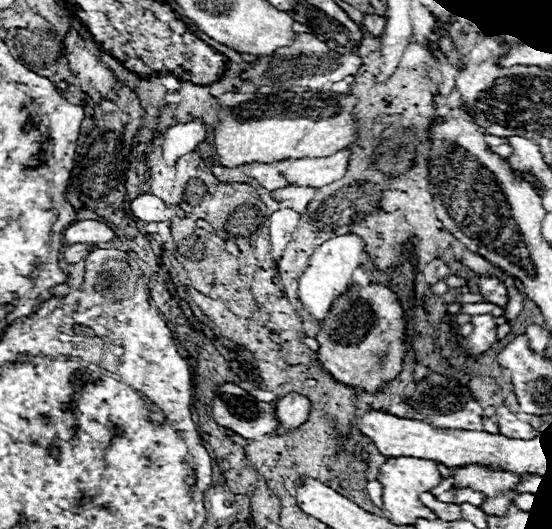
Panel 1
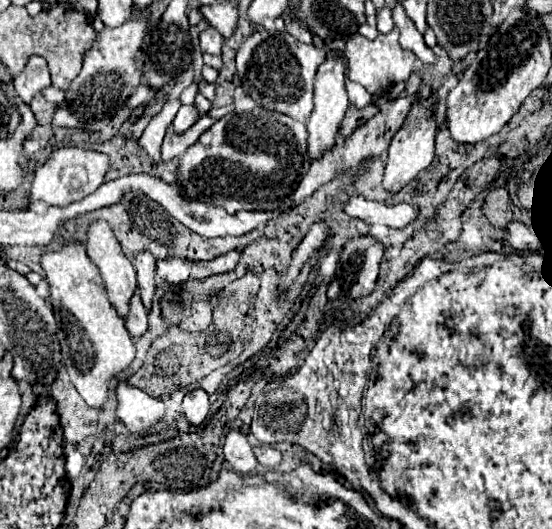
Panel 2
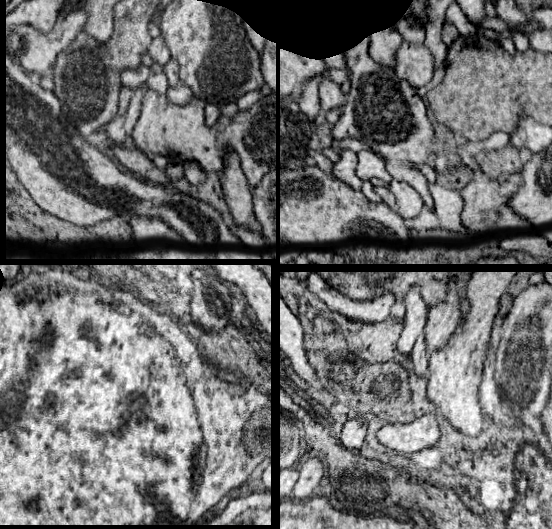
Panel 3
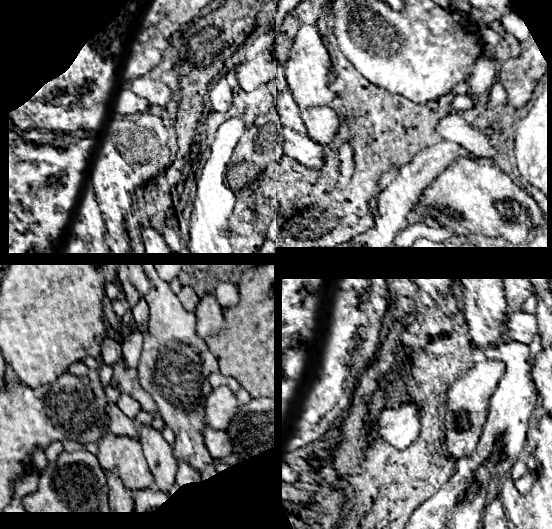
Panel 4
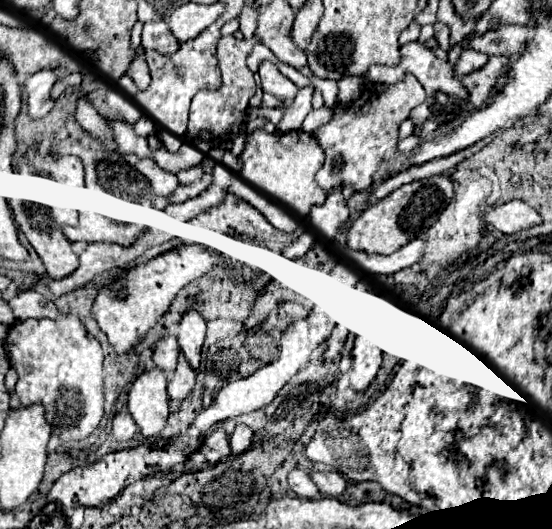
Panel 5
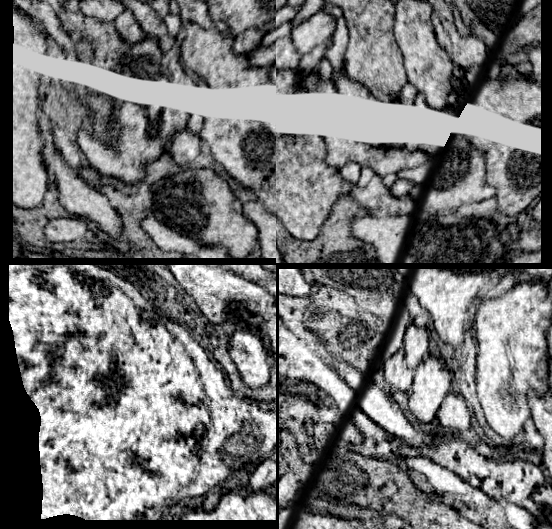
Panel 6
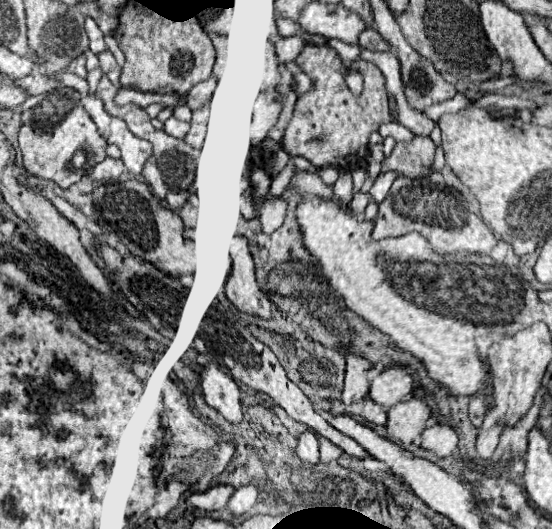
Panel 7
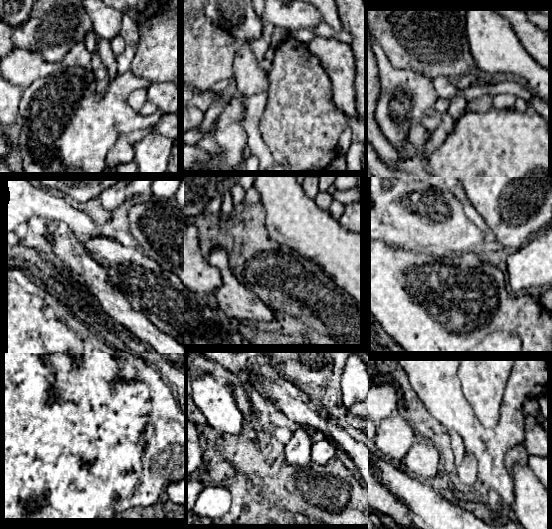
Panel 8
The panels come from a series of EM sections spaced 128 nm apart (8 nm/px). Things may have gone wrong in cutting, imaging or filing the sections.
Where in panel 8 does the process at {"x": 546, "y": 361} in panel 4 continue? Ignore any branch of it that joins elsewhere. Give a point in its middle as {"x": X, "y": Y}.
{"x": 238, "y": 302}

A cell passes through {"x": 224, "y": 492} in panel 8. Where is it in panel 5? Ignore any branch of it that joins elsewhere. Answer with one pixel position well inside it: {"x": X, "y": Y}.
{"x": 299, "y": 481}

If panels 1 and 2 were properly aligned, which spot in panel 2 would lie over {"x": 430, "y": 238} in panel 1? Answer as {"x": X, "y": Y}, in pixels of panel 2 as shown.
{"x": 147, "y": 121}

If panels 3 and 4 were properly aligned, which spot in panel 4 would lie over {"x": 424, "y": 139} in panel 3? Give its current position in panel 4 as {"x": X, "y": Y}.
{"x": 188, "y": 334}

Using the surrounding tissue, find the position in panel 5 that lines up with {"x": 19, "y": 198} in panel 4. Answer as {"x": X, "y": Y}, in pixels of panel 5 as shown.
{"x": 497, "y": 466}

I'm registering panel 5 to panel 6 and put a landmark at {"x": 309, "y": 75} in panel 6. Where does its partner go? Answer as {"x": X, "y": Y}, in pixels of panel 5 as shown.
{"x": 283, "y": 138}

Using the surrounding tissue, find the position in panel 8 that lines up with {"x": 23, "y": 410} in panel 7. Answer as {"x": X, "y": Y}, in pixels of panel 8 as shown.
{"x": 28, "y": 398}

